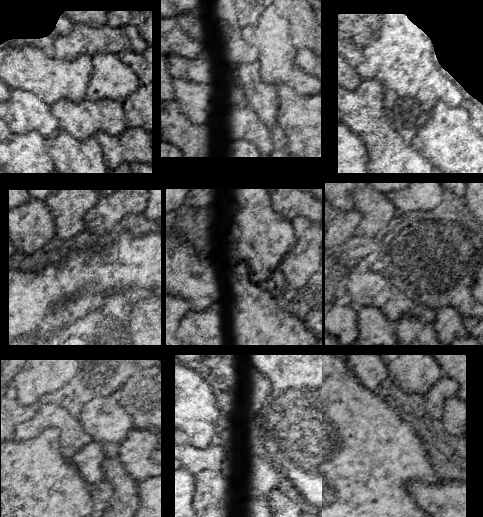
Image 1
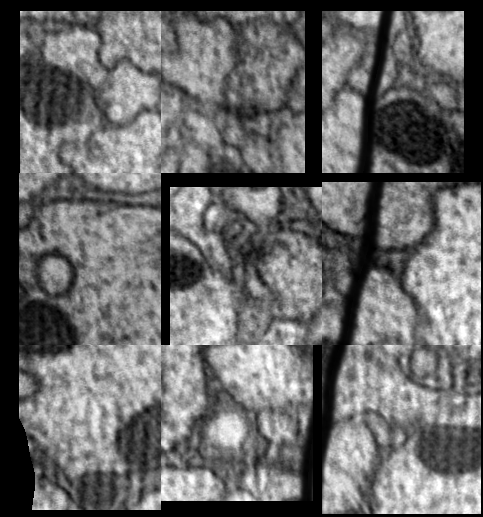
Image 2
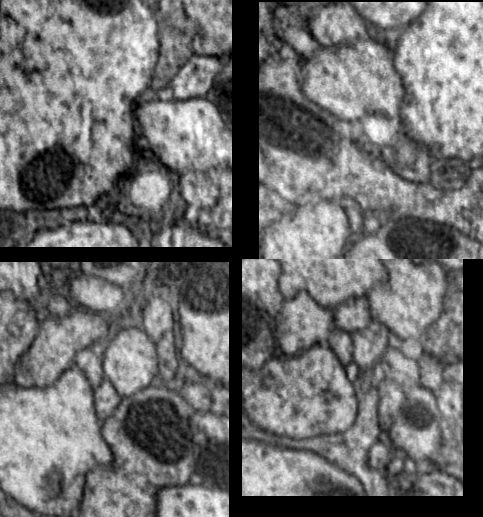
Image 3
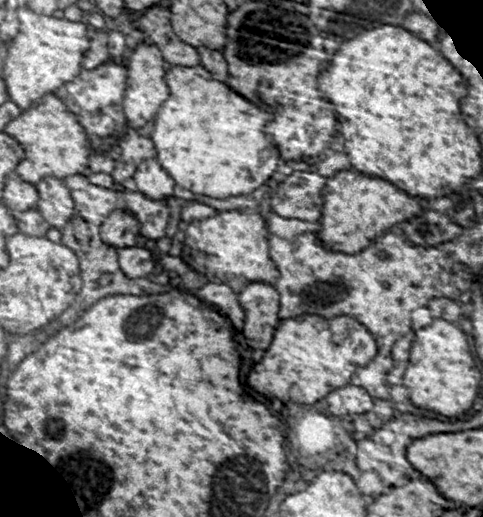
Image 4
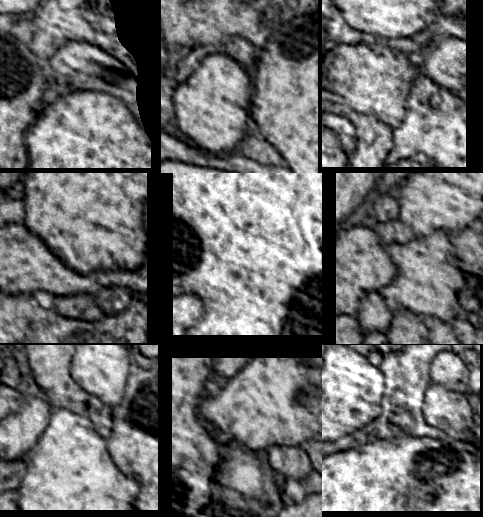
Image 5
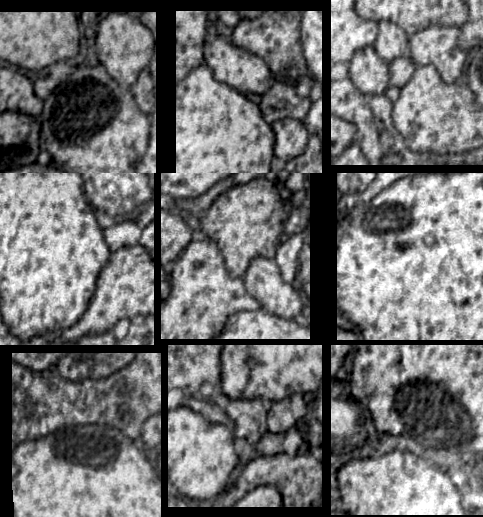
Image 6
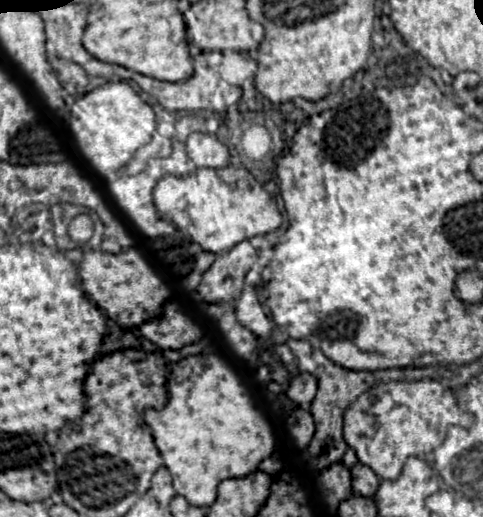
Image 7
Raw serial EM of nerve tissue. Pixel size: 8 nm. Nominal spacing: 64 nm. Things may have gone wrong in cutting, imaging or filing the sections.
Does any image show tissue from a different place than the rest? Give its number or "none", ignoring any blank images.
1

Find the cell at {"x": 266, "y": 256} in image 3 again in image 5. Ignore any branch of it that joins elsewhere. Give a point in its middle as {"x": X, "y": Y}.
{"x": 212, "y": 106}

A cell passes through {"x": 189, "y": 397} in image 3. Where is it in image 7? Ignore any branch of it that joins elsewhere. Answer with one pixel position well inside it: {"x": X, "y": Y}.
{"x": 62, "y": 515}

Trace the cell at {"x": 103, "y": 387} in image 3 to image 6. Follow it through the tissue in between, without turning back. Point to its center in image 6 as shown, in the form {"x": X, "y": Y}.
{"x": 142, "y": 90}

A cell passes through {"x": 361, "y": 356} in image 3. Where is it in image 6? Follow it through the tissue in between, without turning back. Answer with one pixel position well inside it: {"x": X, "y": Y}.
{"x": 369, "y": 74}

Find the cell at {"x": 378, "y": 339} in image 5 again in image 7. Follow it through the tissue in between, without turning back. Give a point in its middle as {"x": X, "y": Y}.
{"x": 365, "y": 482}

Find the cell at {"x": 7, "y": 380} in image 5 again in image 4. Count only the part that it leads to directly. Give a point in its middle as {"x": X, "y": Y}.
{"x": 117, "y": 48}

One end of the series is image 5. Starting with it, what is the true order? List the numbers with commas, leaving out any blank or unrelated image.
5, 6, 4, 7, 2, 3

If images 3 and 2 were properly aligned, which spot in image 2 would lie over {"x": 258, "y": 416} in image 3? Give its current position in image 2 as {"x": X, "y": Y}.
{"x": 88, "y": 176}

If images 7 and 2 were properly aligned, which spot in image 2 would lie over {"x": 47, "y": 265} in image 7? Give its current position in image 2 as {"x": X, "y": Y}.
{"x": 457, "y": 344}

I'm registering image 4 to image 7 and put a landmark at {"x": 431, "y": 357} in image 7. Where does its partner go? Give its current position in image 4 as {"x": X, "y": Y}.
{"x": 46, "y": 349}

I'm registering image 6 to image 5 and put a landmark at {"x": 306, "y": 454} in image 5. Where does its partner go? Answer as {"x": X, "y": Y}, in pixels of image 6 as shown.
{"x": 267, "y": 415}

